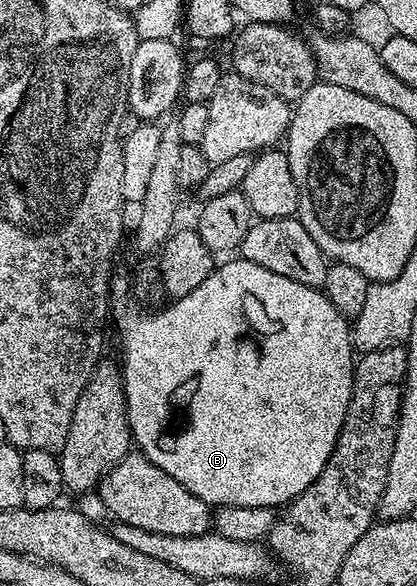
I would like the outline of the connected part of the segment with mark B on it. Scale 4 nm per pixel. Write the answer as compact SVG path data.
M239 257L232 258L229 263L224 263L221 267L219 264L219 266L213 269L210 277L206 277L206 281L202 281L202 285L198 285L198 289L194 289L194 293L186 293L186 297L181 299L172 299L171 302L161 307L155 313L132 301L127 303L126 300L120 299L116 303L115 300L114 319L116 315L116 327L120 330L120 351L124 354L124 359L122 358L122 374L124 377L126 409L128 410L128 424L132 430L133 444L138 448L140 454L150 461L154 461L154 465L158 465L158 469L166 469L166 473L170 473L170 477L174 477L174 481L186 485L186 489L190 489L190 493L194 493L194 497L198 497L204 503L216 509L221 507L270 507L276 509L279 508L279 503L287 505L293 499L297 499L320 476L326 461L330 461L330 453L334 453L334 445L338 441L340 430L346 421L348 406L352 400L352 372L354 370L352 332L349 320L345 319L342 313L338 313L338 309L334 309L334 305L329 301L323 290L310 285L302 285L298 281L290 281L290 277L282 277L282 273L270 273L270 269L262 269L262 265L254 265L254 261L246 261Z

